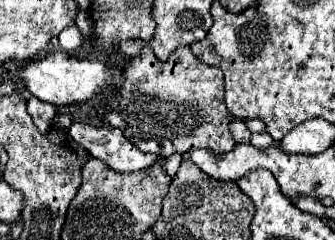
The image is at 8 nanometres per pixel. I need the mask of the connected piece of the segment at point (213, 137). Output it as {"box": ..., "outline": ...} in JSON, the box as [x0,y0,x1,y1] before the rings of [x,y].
{"box":[94,47,234,155],"outline":[[[178,47],[168,61],[156,59],[152,49],[142,49],[138,57],[134,57],[124,67],[124,85],[118,91],[104,91],[94,99],[94,109],[98,115],[102,115],[110,125],[124,131],[126,139],[136,145],[144,153],[154,155],[174,155],[174,153],[188,153],[194,147],[206,147],[214,153],[224,153],[234,149],[234,139],[228,131],[228,119],[230,113],[224,105],[224,75],[218,67],[204,65],[200,59],[196,59],[190,51],[190,47]]]}

